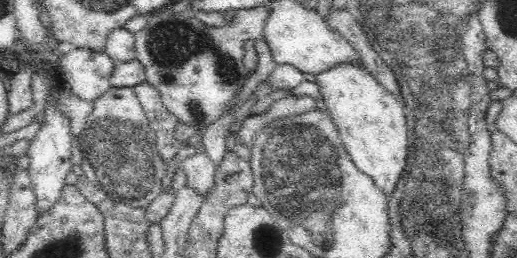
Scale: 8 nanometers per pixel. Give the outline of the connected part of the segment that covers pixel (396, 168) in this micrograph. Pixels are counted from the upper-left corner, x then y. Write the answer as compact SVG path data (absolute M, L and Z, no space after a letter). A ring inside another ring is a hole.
M343 63L343 65L328 69L325 73L316 75L312 79L319 85L319 91L321 91L324 98L322 102L328 106L328 111L331 112L331 117L338 129L347 156L351 158L351 162L354 163L356 169L371 177L374 184L380 190L383 190L383 193L389 199L390 195L395 191L400 177L403 177L404 169L407 167L409 140L404 105L383 85L379 84L378 79L375 79L367 70L364 71L364 69L360 69L356 65Z

